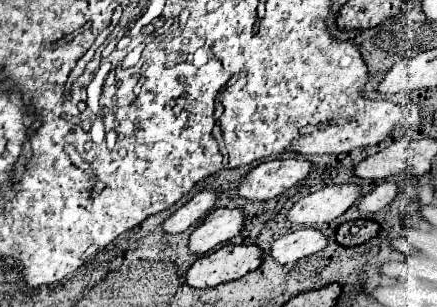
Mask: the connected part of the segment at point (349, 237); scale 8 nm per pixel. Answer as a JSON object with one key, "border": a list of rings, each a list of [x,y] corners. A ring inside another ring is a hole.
{"border":[[[357,219],[357,221],[351,221],[351,223],[343,223],[335,235],[337,235],[337,241],[341,245],[361,245],[373,237],[377,237],[381,231],[381,225],[377,221],[371,221],[371,219]]]}

